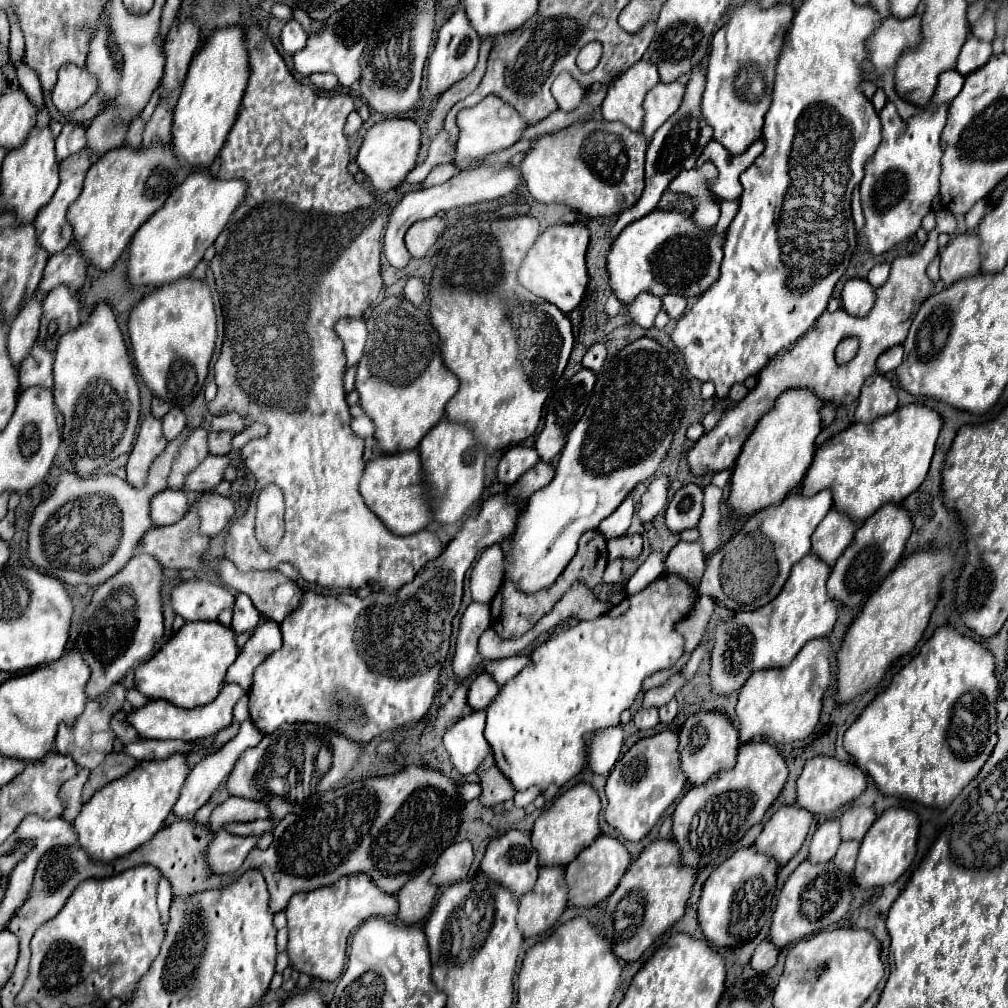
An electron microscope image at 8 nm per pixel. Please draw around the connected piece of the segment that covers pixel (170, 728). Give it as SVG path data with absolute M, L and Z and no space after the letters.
M224 684L220 696L216 696L212 704L204 704L204 708L184 708L184 710L176 708L174 704L168 704L168 700L150 700L146 706L130 712L128 722L138 730L142 738L150 740L174 740L174 738L204 740L232 724L232 712L242 694L244 688L240 688L238 684Z

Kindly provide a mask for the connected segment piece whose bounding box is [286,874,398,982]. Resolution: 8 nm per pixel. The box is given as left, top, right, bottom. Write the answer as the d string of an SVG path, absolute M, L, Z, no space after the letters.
M364 874L344 876L328 888L300 892L286 906L288 916L288 958L294 970L320 980L334 982L346 962L346 940L364 920L372 916L392 916L398 910L396 896L382 892Z

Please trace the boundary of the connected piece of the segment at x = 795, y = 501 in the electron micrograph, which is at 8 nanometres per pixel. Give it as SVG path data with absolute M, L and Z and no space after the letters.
M822 490L810 498L802 498L800 492L792 492L780 506L770 506L764 512L758 512L740 528L738 534L732 536L730 542L724 544L718 554L706 562L706 572L698 592L718 598L734 612L766 606L782 590L792 566L810 554L810 536L830 508L832 492Z

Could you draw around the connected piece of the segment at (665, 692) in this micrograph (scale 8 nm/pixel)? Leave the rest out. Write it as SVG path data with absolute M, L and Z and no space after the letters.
M682 674L670 676L662 686L652 688L652 690L648 690L648 692L644 694L644 708L650 708L650 706L660 708L660 706L668 704L684 684L686 684L686 678L684 678Z

